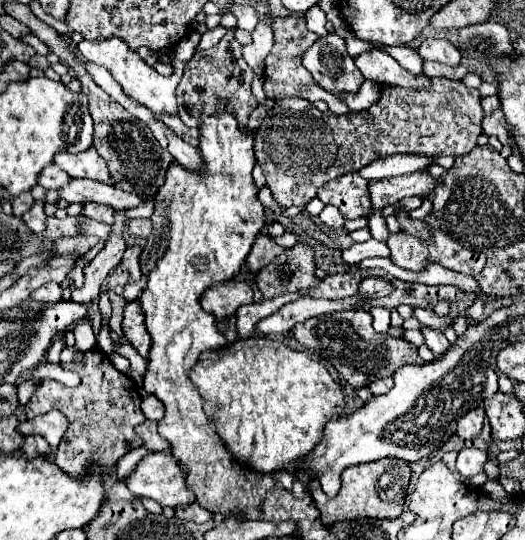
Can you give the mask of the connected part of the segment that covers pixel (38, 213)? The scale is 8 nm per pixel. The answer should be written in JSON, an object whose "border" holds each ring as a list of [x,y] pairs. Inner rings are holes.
{"border":[[[36,200],[36,202],[34,202],[34,206],[32,206],[24,216],[22,216],[22,220],[24,220],[24,224],[30,228],[30,232],[34,232],[34,234],[42,236],[42,232],[44,232],[44,228],[46,228],[44,202]]]}

